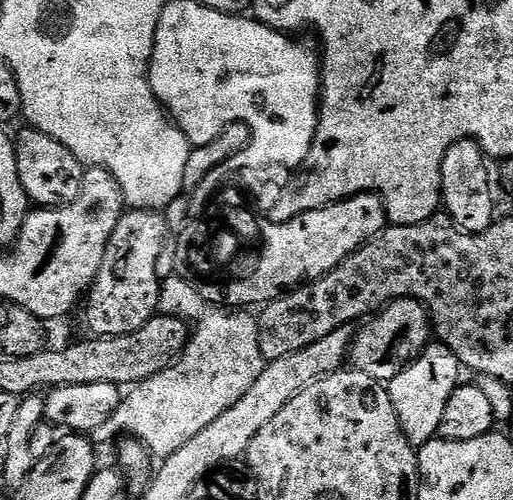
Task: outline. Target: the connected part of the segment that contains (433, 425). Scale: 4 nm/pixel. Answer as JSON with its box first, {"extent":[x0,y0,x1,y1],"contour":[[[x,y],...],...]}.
{"extent":[389,343,460,447],"contour":[[[431,343],[412,364],[400,371],[400,375],[389,381],[392,407],[396,407],[396,419],[410,445],[421,447],[438,437],[440,419],[444,419],[444,407],[448,407],[452,391],[460,384],[458,372],[460,366],[453,351],[447,345]]]}

